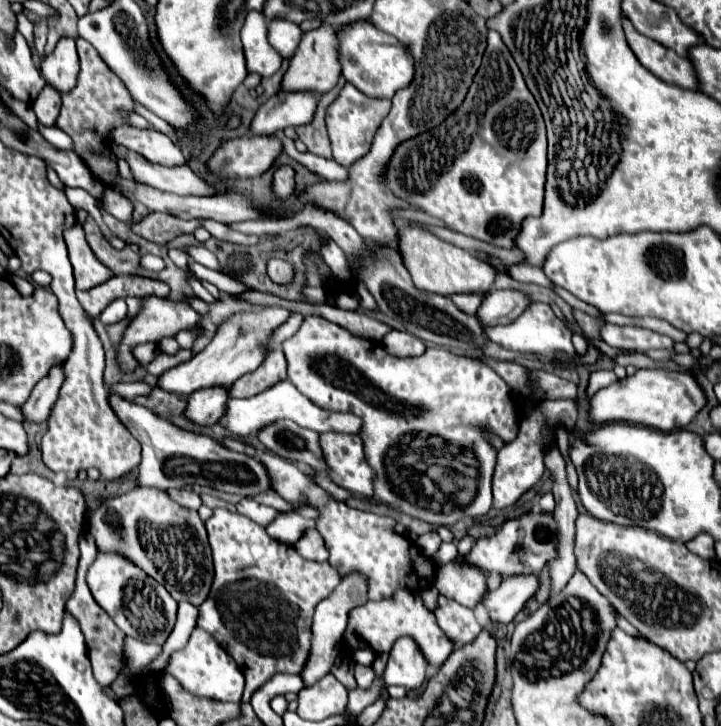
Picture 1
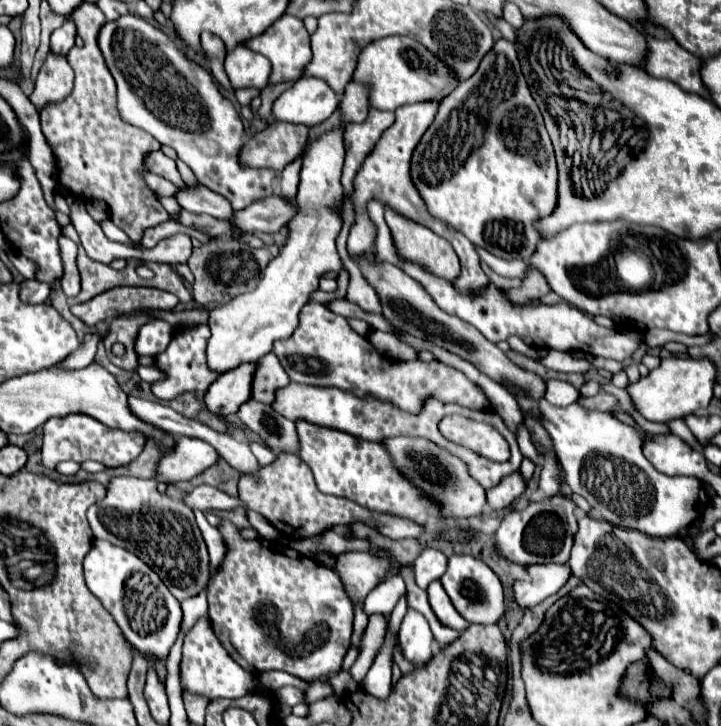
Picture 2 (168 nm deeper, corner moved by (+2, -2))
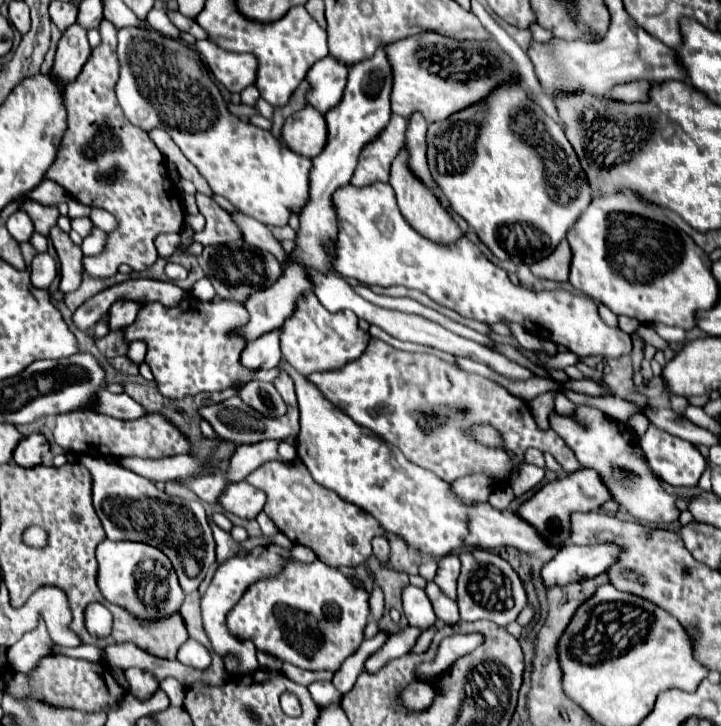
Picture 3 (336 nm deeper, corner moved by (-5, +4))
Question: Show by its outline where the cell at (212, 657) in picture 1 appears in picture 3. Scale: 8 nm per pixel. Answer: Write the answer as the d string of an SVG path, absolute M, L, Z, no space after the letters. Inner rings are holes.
M293 545L291 549L283 549L283 547L255 547L245 557L231 557L229 561L223 561L217 567L217 571L215 571L205 595L203 595L203 601L201 601L203 625L205 625L205 631L207 631L207 637L211 639L211 645L213 645L215 653L219 653L221 657L225 657L227 653L237 655L237 659L239 659L237 675L253 673L253 671L259 669L259 665L257 665L253 641L241 641L241 639L237 639L237 637L233 637L229 633L229 629L227 629L227 613L235 607L235 603L247 591L247 587L251 587L251 583L279 575L287 567L287 563L291 563L291 561L311 563L315 559L317 559L315 553L311 549L307 549L307 547L303 547L303 545Z

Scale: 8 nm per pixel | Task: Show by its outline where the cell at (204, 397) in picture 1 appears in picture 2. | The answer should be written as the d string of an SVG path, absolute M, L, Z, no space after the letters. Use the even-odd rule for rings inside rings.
M244 363L232 371L226 371L224 375L218 375L218 379L208 387L204 395L206 409L216 417L236 413L240 405L250 399L250 383L254 369L256 363Z

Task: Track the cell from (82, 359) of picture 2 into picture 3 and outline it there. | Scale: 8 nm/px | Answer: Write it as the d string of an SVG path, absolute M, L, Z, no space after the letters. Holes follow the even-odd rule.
M115 301L115 305L111 307L109 327L111 329L121 329L125 325L131 325L131 321L135 321L141 307L143 305L135 303L135 301Z

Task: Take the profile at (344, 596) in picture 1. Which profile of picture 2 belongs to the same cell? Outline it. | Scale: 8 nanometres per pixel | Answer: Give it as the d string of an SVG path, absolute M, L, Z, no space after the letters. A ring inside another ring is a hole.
M372 549L366 553L342 553L336 559L336 571L344 583L344 591L352 605L364 603L366 595L384 579L390 569L392 555L388 549Z

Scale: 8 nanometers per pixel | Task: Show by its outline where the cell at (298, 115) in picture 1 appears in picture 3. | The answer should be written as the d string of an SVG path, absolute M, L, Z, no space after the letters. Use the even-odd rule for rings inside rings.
M327 55L311 67L311 71L307 73L307 81L311 85L307 93L309 105L321 113L327 113L343 97L343 89L347 83L347 65Z

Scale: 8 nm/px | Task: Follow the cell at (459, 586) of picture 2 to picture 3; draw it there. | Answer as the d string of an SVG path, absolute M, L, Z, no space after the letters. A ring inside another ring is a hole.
M485 549L463 551L459 559L463 563L457 585L457 605L461 621L487 619L497 623L499 627L505 627L507 623L515 621L521 609L527 605L527 593L513 567L503 557Z

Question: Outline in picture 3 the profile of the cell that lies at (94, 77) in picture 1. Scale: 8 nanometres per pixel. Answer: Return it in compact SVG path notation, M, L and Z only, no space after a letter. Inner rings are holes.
M107 19L99 25L101 33L101 45L93 49L91 59L85 63L79 77L71 83L67 83L65 89L65 107L69 115L69 127L63 135L59 153L55 163L47 169L45 179L55 181L61 185L69 197L75 201L87 205L87 207L101 207L115 215L117 227L107 233L107 243L103 253L95 257L85 257L83 267L89 277L111 277L117 273L117 267L121 263L127 263L129 267L135 267L133 271L145 271L155 263L155 237L159 233L181 233L183 229L183 207L179 201L179 191L175 189L169 173L167 163L161 151L151 143L149 135L131 125L127 117L123 115L123 109L119 107L119 101L115 97L115 83L119 79L119 59L117 59L117 29Z

